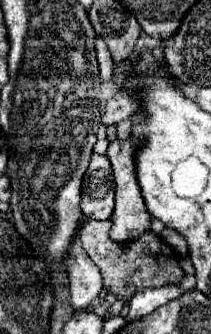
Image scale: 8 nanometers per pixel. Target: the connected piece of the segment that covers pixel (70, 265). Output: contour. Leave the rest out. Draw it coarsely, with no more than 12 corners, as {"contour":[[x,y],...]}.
{"contour":[[71,244],[67,276],[73,310],[89,310],[103,290],[97,266]]}

